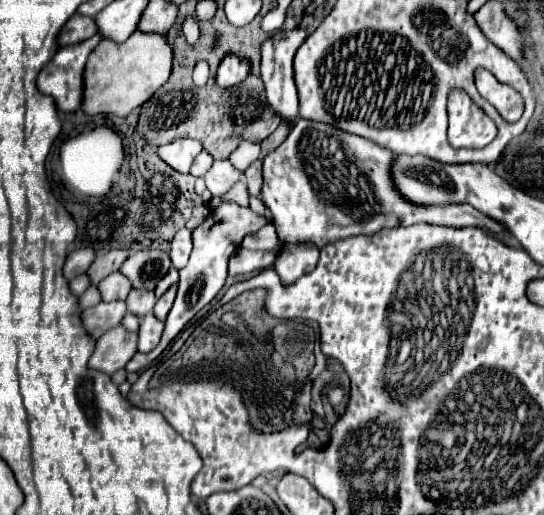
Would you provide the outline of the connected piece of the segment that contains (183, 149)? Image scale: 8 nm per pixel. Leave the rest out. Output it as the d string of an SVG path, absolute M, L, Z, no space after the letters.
M177 139L169 145L163 145L157 149L157 155L175 171L179 173L189 173L189 167L193 163L193 159L197 157L197 153L203 147L199 145L199 141L193 139Z

